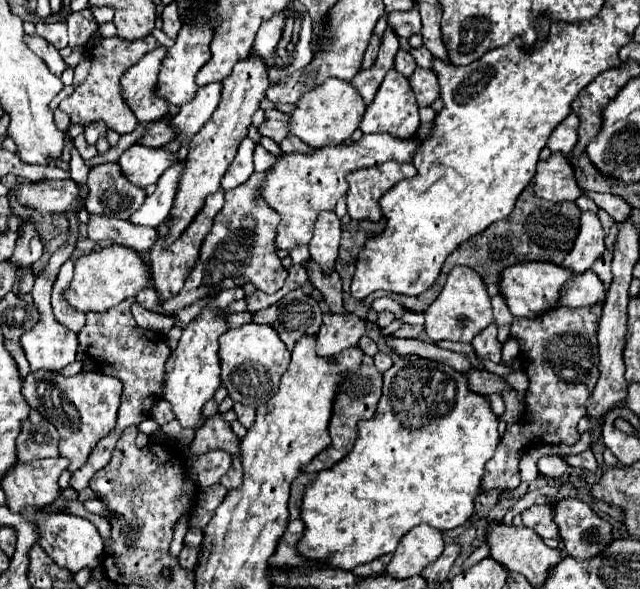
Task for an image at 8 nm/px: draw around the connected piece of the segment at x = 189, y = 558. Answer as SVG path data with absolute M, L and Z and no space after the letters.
M183 546L181 554L179 554L179 564L181 564L183 568L193 570L193 568L195 568L195 564L197 564L197 556L199 556L199 550L197 550L197 548Z

